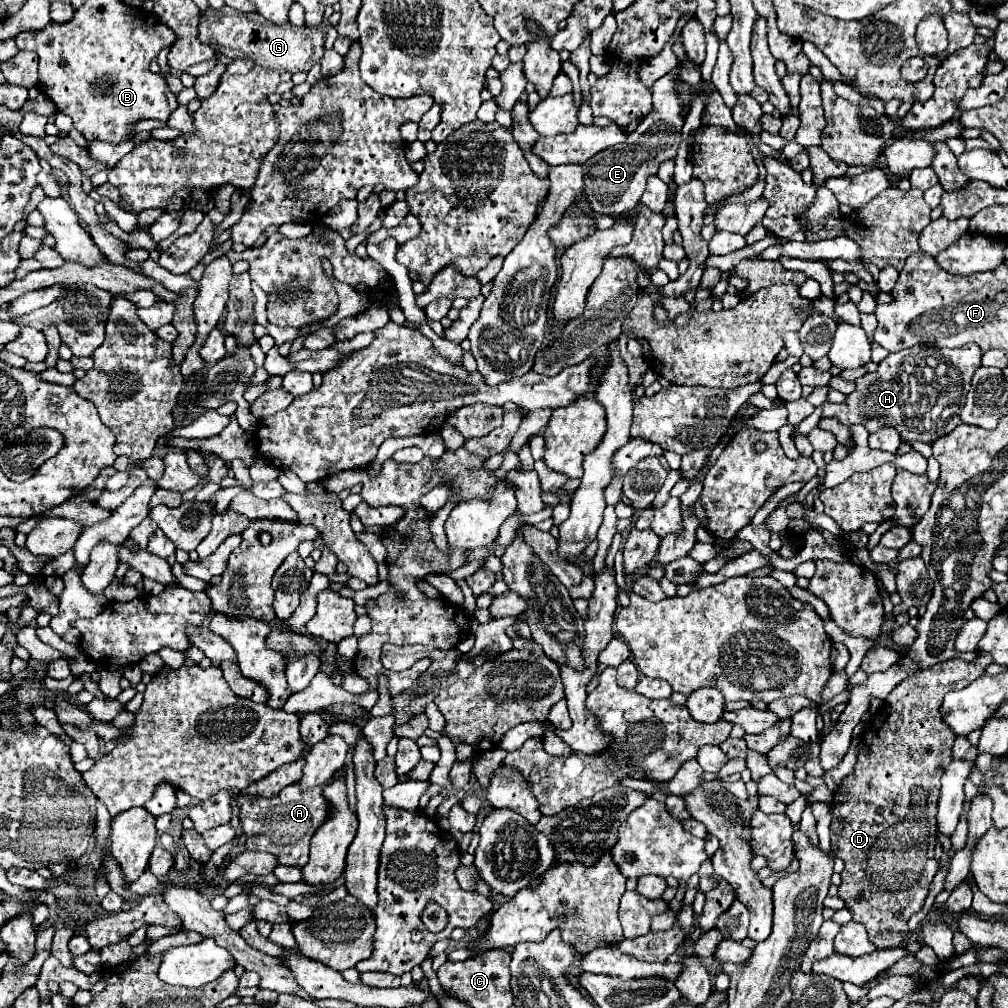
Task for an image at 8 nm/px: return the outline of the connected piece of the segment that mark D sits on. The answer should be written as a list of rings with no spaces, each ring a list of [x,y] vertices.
[[[980,652],[976,662],[946,660],[932,668],[920,670],[914,676],[900,682],[884,700],[884,706],[874,714],[872,724],[864,726],[862,750],[858,754],[856,768],[834,792],[832,810],[832,848],[838,858],[844,860],[842,884],[838,896],[852,912],[852,920],[864,924],[868,938],[878,950],[902,946],[908,934],[908,920],[916,914],[928,896],[930,882],[938,872],[934,858],[936,846],[936,804],[940,778],[944,768],[952,762],[952,744],[956,734],[942,722],[940,706],[942,698],[950,690],[958,690],[974,682],[990,664],[990,654]]]

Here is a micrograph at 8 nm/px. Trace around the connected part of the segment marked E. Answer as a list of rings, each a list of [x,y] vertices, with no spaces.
[[[674,68],[672,72],[668,72],[664,78],[656,80],[654,86],[652,86],[652,104],[654,104],[654,112],[648,114],[640,126],[626,138],[624,144],[616,144],[612,148],[606,148],[604,152],[598,152],[596,156],[592,156],[592,160],[584,162],[584,194],[590,202],[590,206],[600,212],[600,214],[622,214],[630,208],[634,208],[638,202],[640,202],[640,196],[646,188],[646,180],[648,176],[656,174],[658,172],[658,166],[670,158],[676,156],[676,150],[682,142],[682,124],[684,124],[684,118],[680,116],[682,112],[682,102],[678,100],[678,96],[674,94],[674,80],[678,78],[678,68]]]

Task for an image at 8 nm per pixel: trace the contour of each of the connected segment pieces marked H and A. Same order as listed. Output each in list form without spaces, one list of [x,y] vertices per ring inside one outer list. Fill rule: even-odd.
[[[966,344],[952,350],[918,346],[888,354],[878,364],[876,372],[864,374],[856,380],[856,390],[848,394],[842,404],[826,400],[820,406],[822,418],[836,418],[846,428],[864,424],[870,434],[890,426],[898,430],[902,440],[920,440],[932,444],[962,424],[960,412],[966,402],[970,378],[980,366],[980,358],[982,352],[978,344]]]
[[[340,768],[336,776],[332,776],[332,780],[326,780],[316,788],[300,788],[300,782],[296,782],[288,784],[288,788],[282,788],[272,798],[260,794],[248,796],[244,792],[236,792],[234,804],[240,810],[240,828],[242,834],[246,836],[246,850],[272,852],[280,860],[280,864],[302,868],[308,862],[308,848],[316,828],[320,828],[320,824],[324,824],[324,820],[328,820],[330,814],[330,804],[324,796],[324,788],[344,776],[346,768]]]

